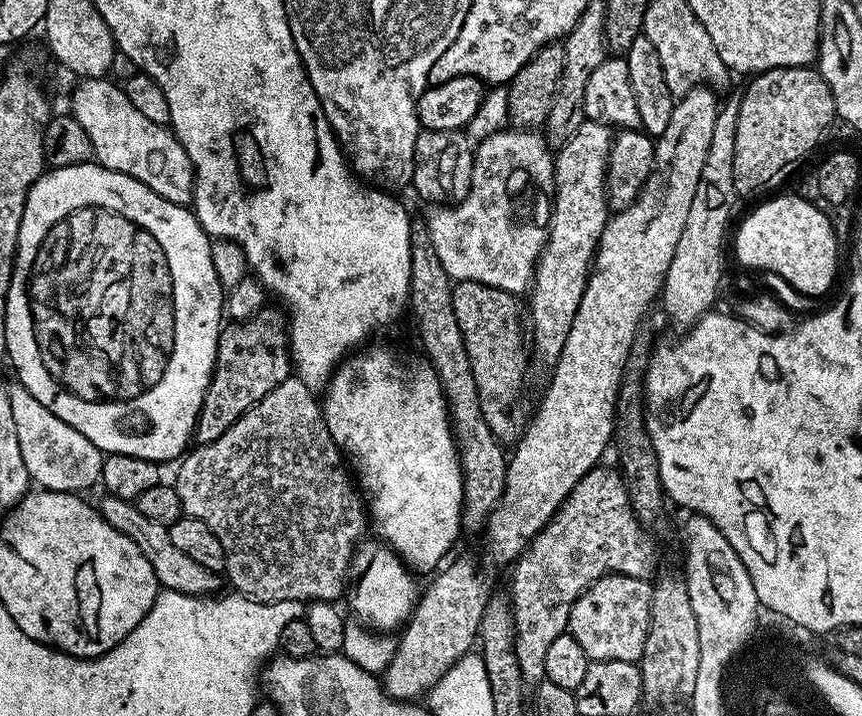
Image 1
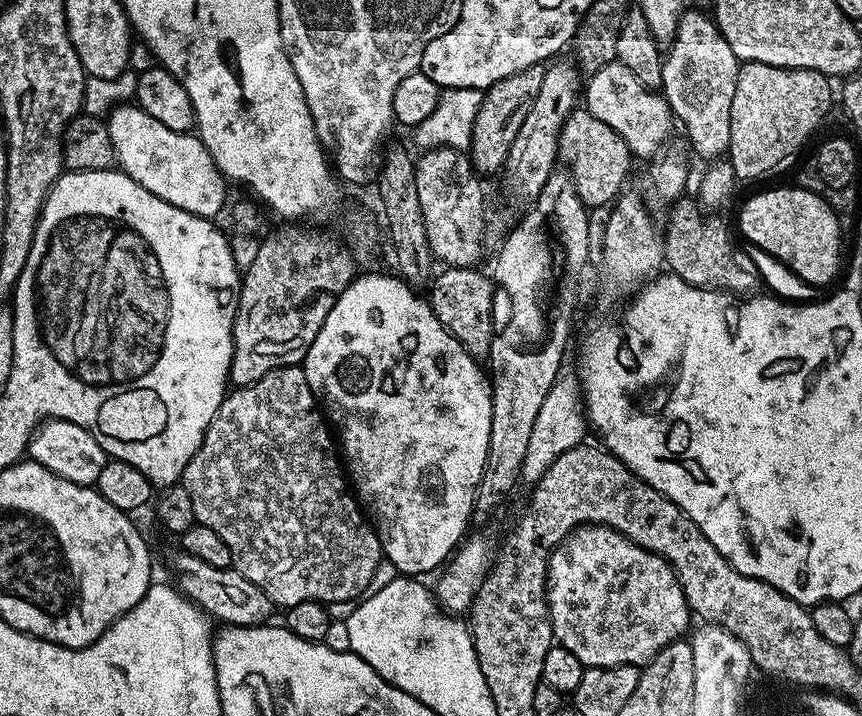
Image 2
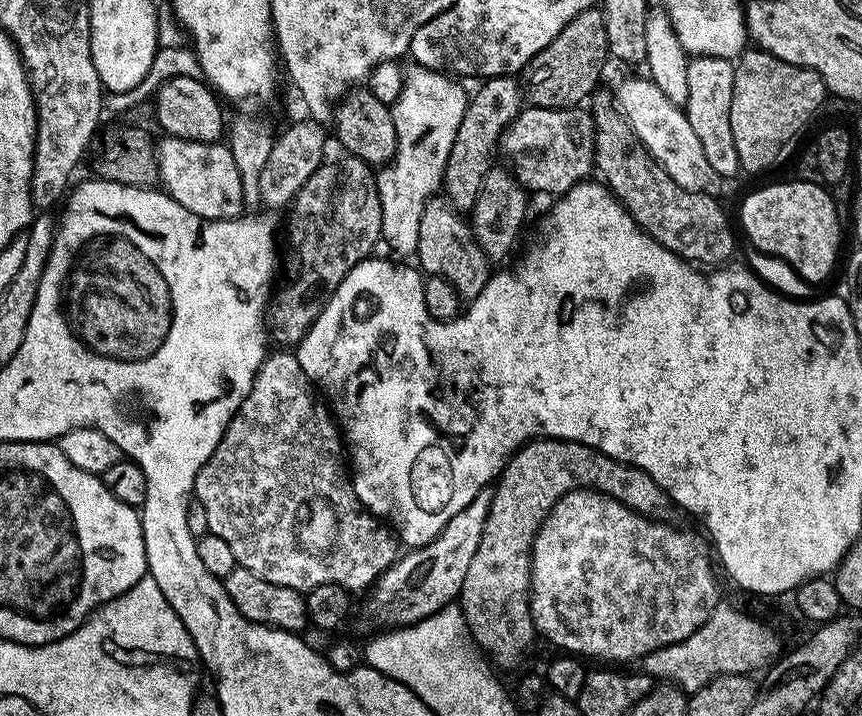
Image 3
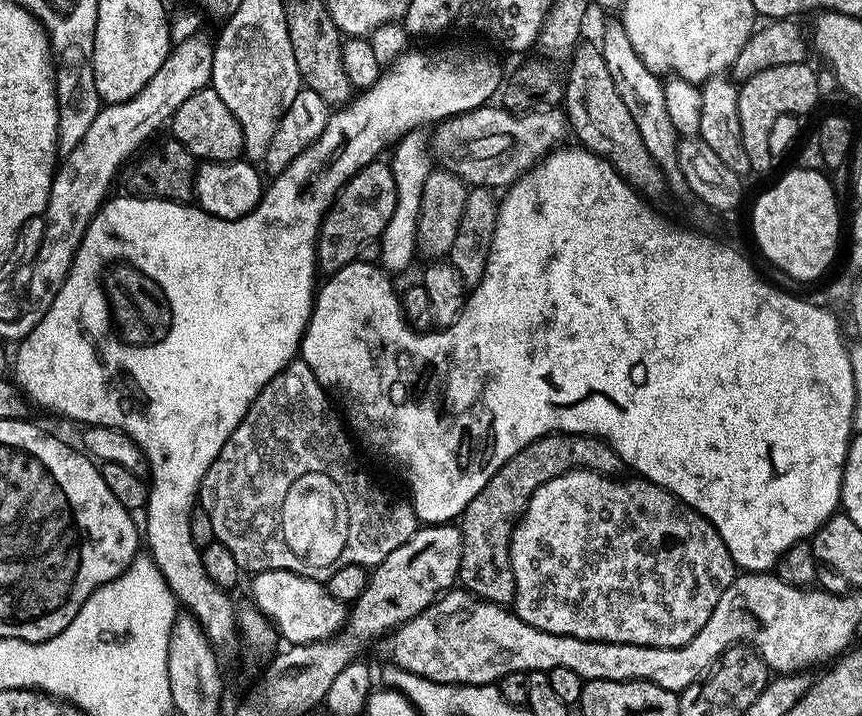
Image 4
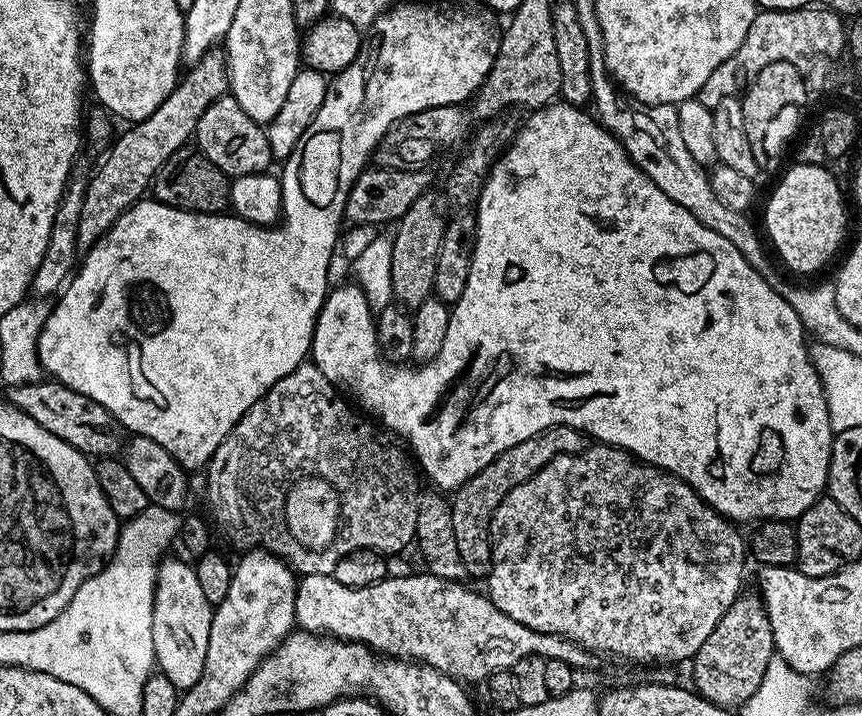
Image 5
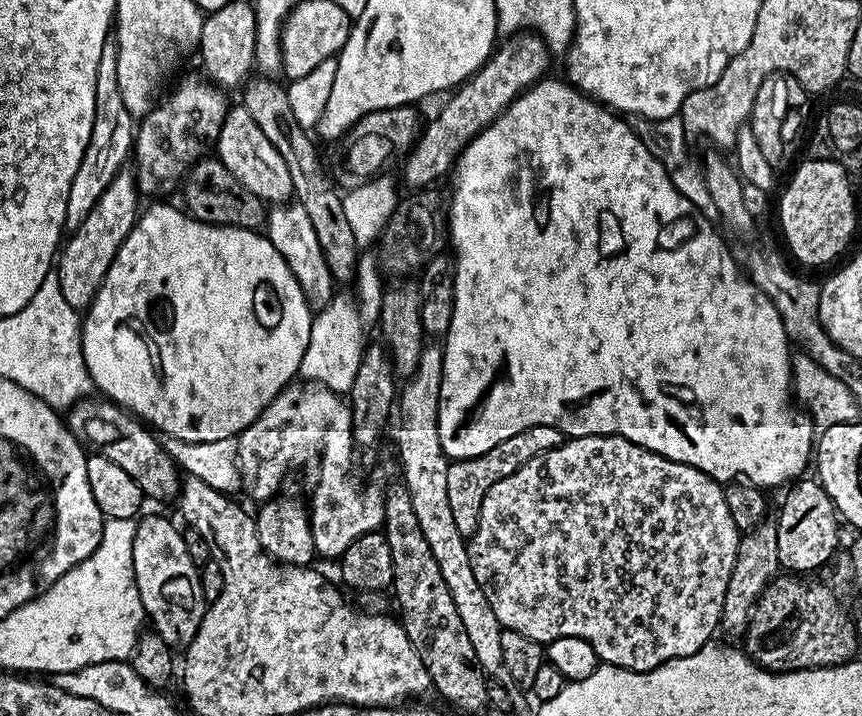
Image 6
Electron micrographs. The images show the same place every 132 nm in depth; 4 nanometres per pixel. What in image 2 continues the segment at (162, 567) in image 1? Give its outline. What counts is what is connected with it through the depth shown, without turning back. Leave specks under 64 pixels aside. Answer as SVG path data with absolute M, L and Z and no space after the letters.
M182 550L177 551L177 556L172 560L172 568L176 571L174 584L179 591L183 592L201 612L209 617L217 616L224 626L260 626L264 620L274 611L274 605L270 597L250 578L246 578L235 568L219 568L209 566L207 562L202 562L202 558L194 558Z

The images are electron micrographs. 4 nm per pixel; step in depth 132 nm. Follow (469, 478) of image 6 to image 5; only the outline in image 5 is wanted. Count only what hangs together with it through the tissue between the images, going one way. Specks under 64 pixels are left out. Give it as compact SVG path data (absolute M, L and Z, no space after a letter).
M550 426L530 438L526 442L518 442L518 446L510 446L510 450L502 450L474 478L470 478L462 487L455 489L450 496L452 510L453 528L455 541L458 544L458 551L462 556L462 563L469 577L487 577L488 571L492 569L492 535L490 534L490 522L494 510L514 490L514 486L522 486L538 470L542 470L554 458L559 456L573 456L584 451L586 447L586 437L583 432L579 432L576 426Z

